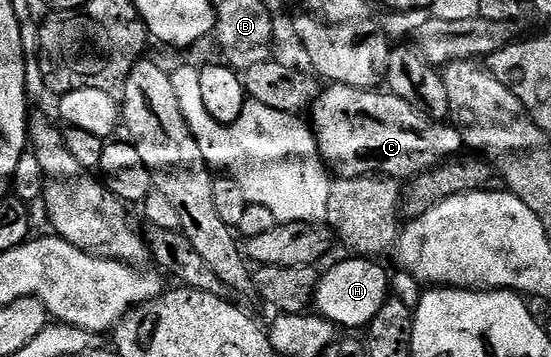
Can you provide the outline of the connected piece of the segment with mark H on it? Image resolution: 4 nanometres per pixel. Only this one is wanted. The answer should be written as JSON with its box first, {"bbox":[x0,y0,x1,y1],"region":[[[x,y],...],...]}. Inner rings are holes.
{"bbox":[313,257,390,329],"region":[[[346,257],[319,276],[313,290],[315,312],[339,328],[362,329],[383,307],[390,293],[390,275],[370,257]]]}

